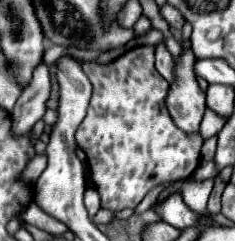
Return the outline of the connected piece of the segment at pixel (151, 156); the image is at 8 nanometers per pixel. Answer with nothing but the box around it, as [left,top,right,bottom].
[76,46,202,212]

